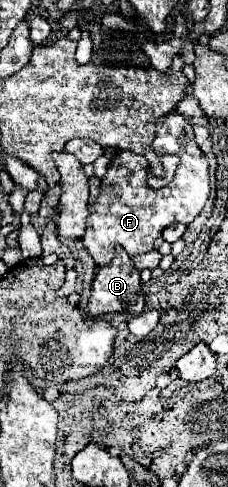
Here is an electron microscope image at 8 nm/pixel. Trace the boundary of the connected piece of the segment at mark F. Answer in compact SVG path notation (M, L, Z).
M177 111L165 115L165 119L159 117L153 151L157 155L177 155L181 159L173 181L161 189L151 189L147 185L148 162L144 156L123 149L113 153L111 165L99 185L99 197L89 203L87 231L81 239L97 265L107 265L113 259L117 243L131 257L149 253L153 249L153 241L163 233L163 229L175 223L189 225L209 197L209 165L205 165L205 155L195 143L193 125L187 117Z

